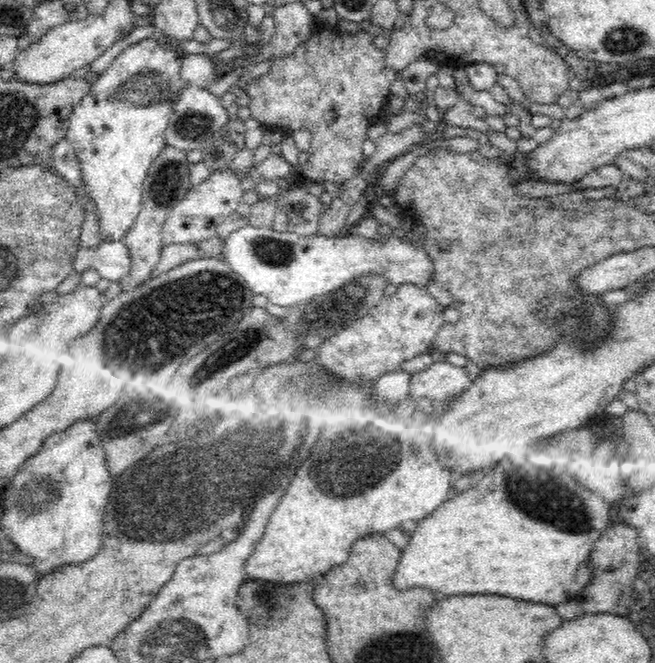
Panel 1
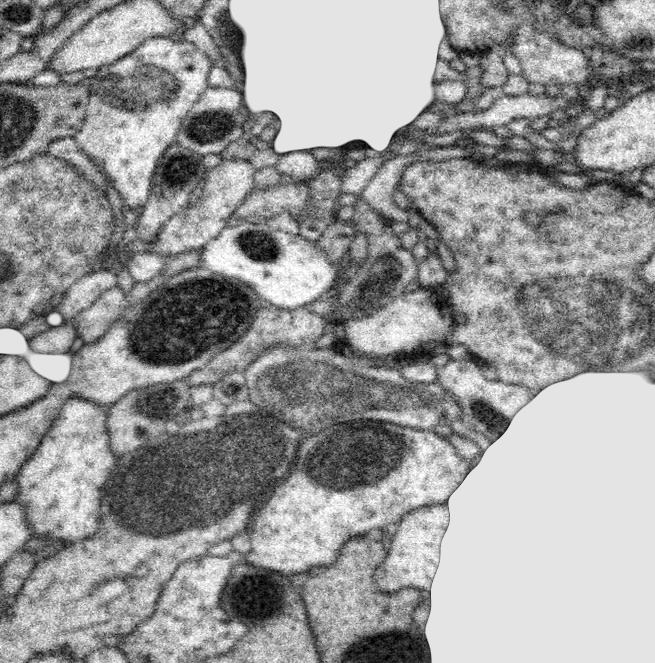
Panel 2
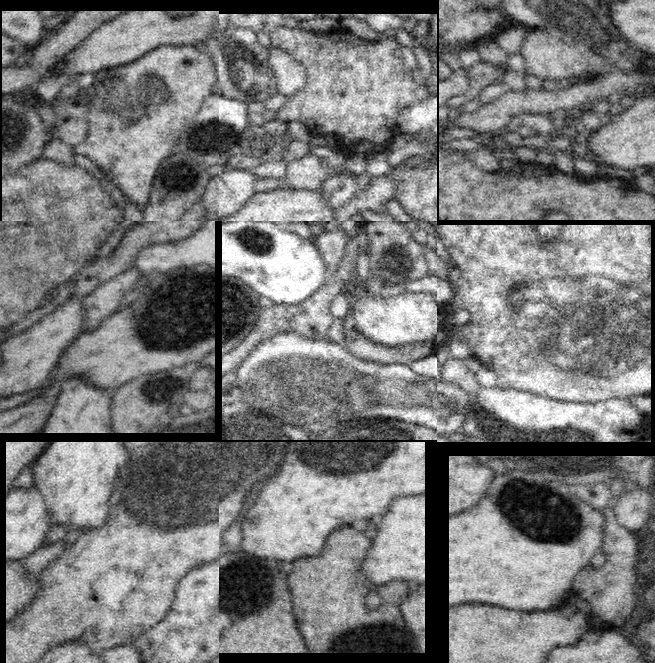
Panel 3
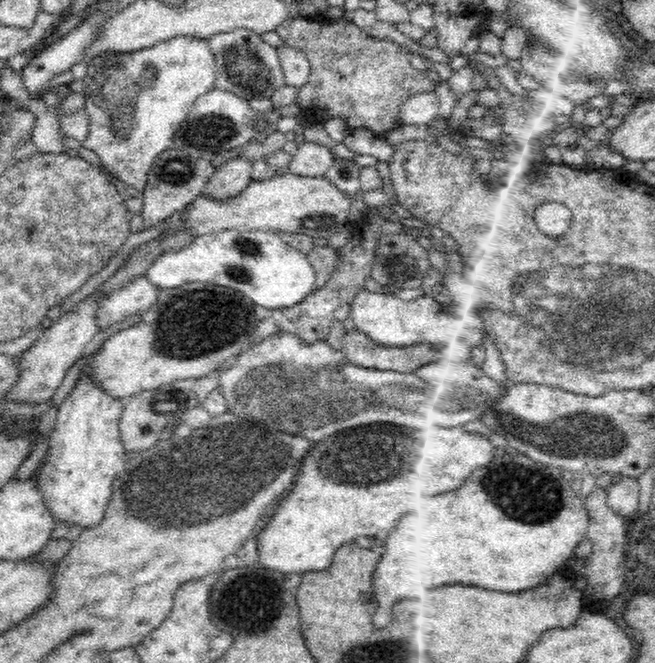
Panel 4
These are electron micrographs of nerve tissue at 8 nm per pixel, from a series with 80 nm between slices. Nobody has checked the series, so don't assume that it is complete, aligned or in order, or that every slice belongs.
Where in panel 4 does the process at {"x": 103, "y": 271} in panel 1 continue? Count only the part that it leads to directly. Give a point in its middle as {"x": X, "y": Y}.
{"x": 272, "y": 274}

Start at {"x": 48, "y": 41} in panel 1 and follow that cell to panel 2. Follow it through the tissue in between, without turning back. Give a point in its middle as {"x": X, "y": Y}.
{"x": 109, "y": 36}

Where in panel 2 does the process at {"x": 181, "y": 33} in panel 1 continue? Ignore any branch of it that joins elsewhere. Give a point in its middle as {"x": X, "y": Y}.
{"x": 182, "y": 2}

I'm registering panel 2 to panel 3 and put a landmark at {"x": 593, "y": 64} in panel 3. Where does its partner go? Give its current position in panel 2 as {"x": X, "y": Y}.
{"x": 591, "y": 65}

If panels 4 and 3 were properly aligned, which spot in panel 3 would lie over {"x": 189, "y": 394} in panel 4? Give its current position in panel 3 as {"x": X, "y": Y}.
{"x": 186, "y": 379}

